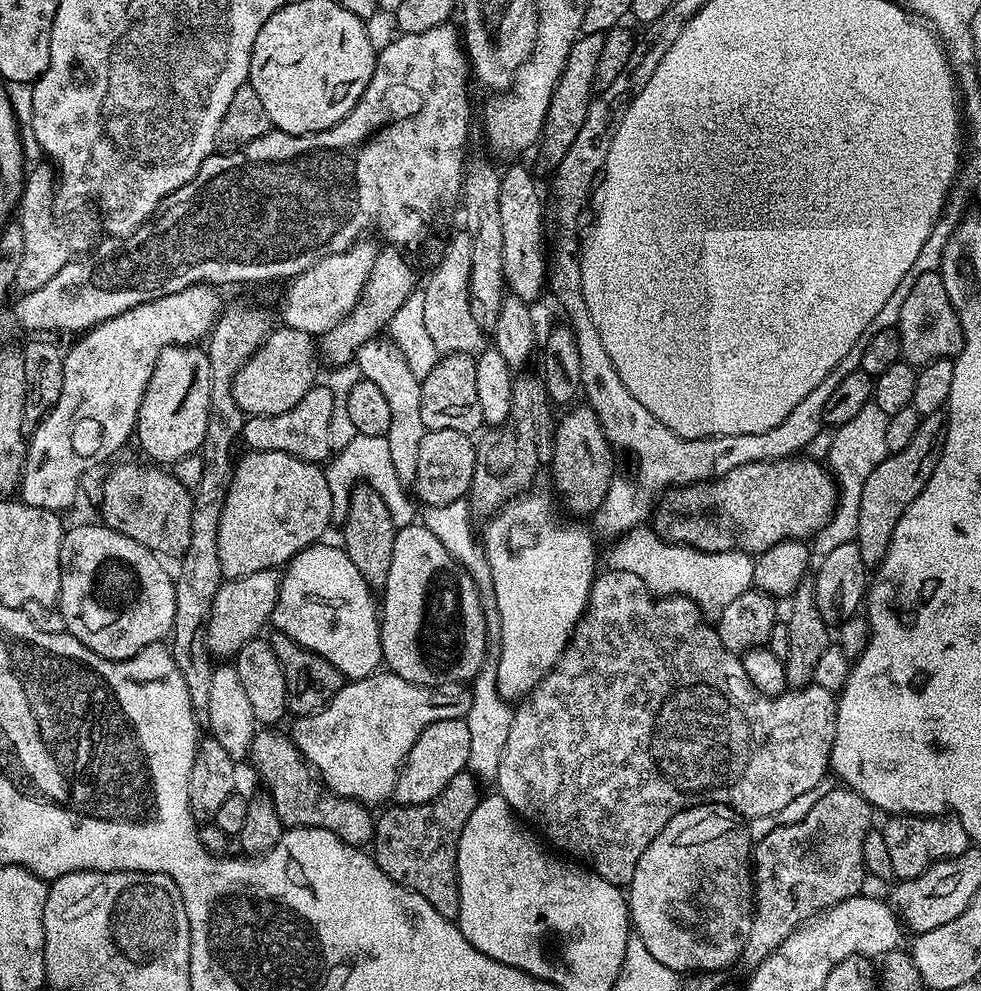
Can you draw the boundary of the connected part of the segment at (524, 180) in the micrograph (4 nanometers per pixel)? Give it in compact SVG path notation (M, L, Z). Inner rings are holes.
M512 164L509 166L508 169L506 169L506 170L503 169L503 171L500 172L500 193L498 194L498 203L499 203L499 211L500 211L500 221L502 222L502 270L504 271L504 283L506 285L507 291L509 293L511 293L511 295L514 295L514 296L518 297L520 300L523 300L525 302L533 302L532 300L536 300L539 298L540 291L543 290L543 292L544 292L545 288L546 288L546 256L545 256L545 260L544 260L544 208L545 208L545 212L546 212L546 206L545 206L545 203L543 206L543 204L540 202L540 190L536 186L535 178L532 177L531 174L528 173L527 170L523 168L522 165Z

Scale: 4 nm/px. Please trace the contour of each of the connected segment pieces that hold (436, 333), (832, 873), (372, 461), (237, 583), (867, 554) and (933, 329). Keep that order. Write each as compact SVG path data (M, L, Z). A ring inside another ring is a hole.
M457 231L457 236L448 240L428 285L422 288L424 301L422 315L426 321L426 331L434 342L437 353L450 352L471 353L472 347L482 339L478 322L474 322L474 314L470 314L470 261L472 239L466 231Z
M835 786L829 792L820 792L818 802L810 806L810 814L806 814L794 826L777 824L766 838L755 841L750 852L750 864L754 869L754 907L752 909L752 925L750 934L744 943L742 964L748 970L757 968L764 959L801 924L816 919L822 912L828 911L835 904L841 904L846 898L857 895L866 881L864 859L862 858L862 842L873 827L874 809L854 790L843 786Z
M356 434L351 438L353 440L341 452L339 449L326 464L328 485L332 495L333 521L344 521L348 513L352 489L356 487L358 482L363 482L369 484L374 490L378 490L378 494L382 494L382 502L386 502L386 510L390 510L390 518L394 518L397 529L405 528L406 525L413 523L417 519L418 508L413 497L409 493L409 497L404 493L407 492L405 485L401 484L398 476L394 474L394 462L390 462L390 446L387 436Z
M274 568L258 570L237 580L224 580L212 603L208 619L208 650L216 658L232 658L246 642L257 639L272 619L278 598L281 573Z
M943 411L923 417L918 430L914 430L914 439L901 452L889 454L880 465L870 471L866 484L862 486L862 500L859 503L858 526L854 539L865 565L879 564L886 554L890 538L894 534L894 526L898 526L910 502L914 502L914 498L922 494L926 482L930 482L934 466L938 466L938 458L942 458L947 433L948 418Z
M939 271L919 273L911 284L912 289L908 293L905 291L900 301L898 331L903 363L923 366L935 360L955 358L964 345L964 331L958 322L954 306L950 306L950 298Z

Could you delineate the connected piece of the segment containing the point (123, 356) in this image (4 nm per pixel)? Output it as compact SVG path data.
M195 284L181 292L127 308L122 314L87 329L77 339L81 340L69 352L63 353L62 394L58 394L56 405L40 419L27 437L28 449L18 489L19 499L23 503L45 508L47 512L63 513L63 508L75 502L80 479L95 464L110 459L127 440L133 439L140 403L160 351L163 348L195 345L211 333L212 325L222 311L220 296L216 292L219 291L215 287Z

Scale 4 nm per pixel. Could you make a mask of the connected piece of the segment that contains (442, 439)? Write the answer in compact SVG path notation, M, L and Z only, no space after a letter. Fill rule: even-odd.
M458 430L425 431L422 446L418 446L418 470L414 481L414 496L421 505L446 506L469 495L476 465L476 444L472 439L469 433Z

